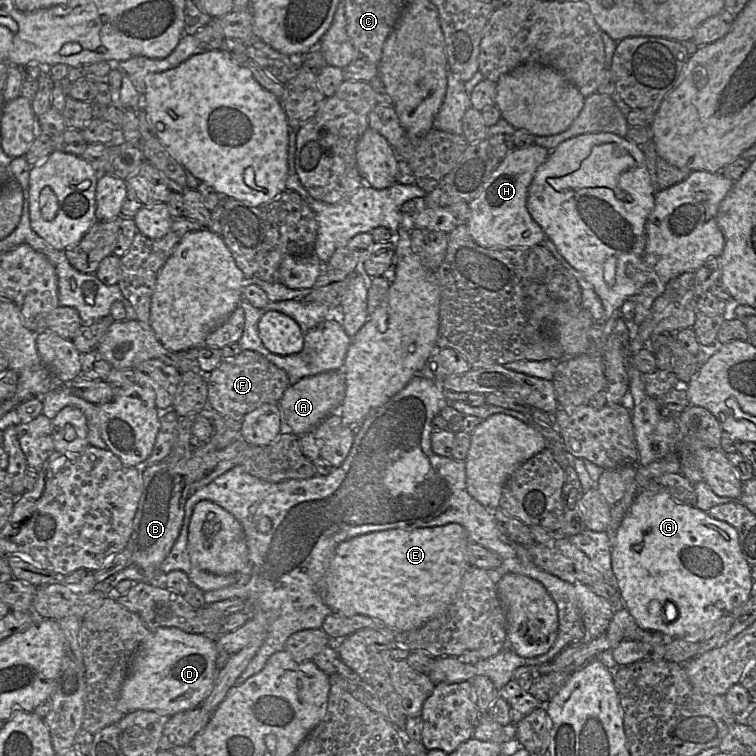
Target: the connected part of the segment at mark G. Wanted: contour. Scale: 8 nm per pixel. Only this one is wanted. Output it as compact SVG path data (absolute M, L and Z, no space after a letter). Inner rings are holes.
M639 491L621 521L615 538L611 538L611 546L612 568L618 580L618 588L625 608L627 608L633 616L639 627L652 632L659 632L666 639L684 638L698 632L706 632L710 630L721 617L731 615L735 607L745 604L751 597L751 587L753 583L751 566L741 552L737 530L725 521L711 517L708 512L704 512L696 506L677 502L669 493L646 493ZM668 601L673 602L678 610L678 616L673 621L667 621L665 617L664 608Z

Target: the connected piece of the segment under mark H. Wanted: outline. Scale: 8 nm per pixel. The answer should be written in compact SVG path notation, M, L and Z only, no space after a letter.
M537 144L516 148L495 167L470 206L467 226L473 240L484 248L526 248L541 244L546 235L527 207L528 190L537 169L550 151Z

